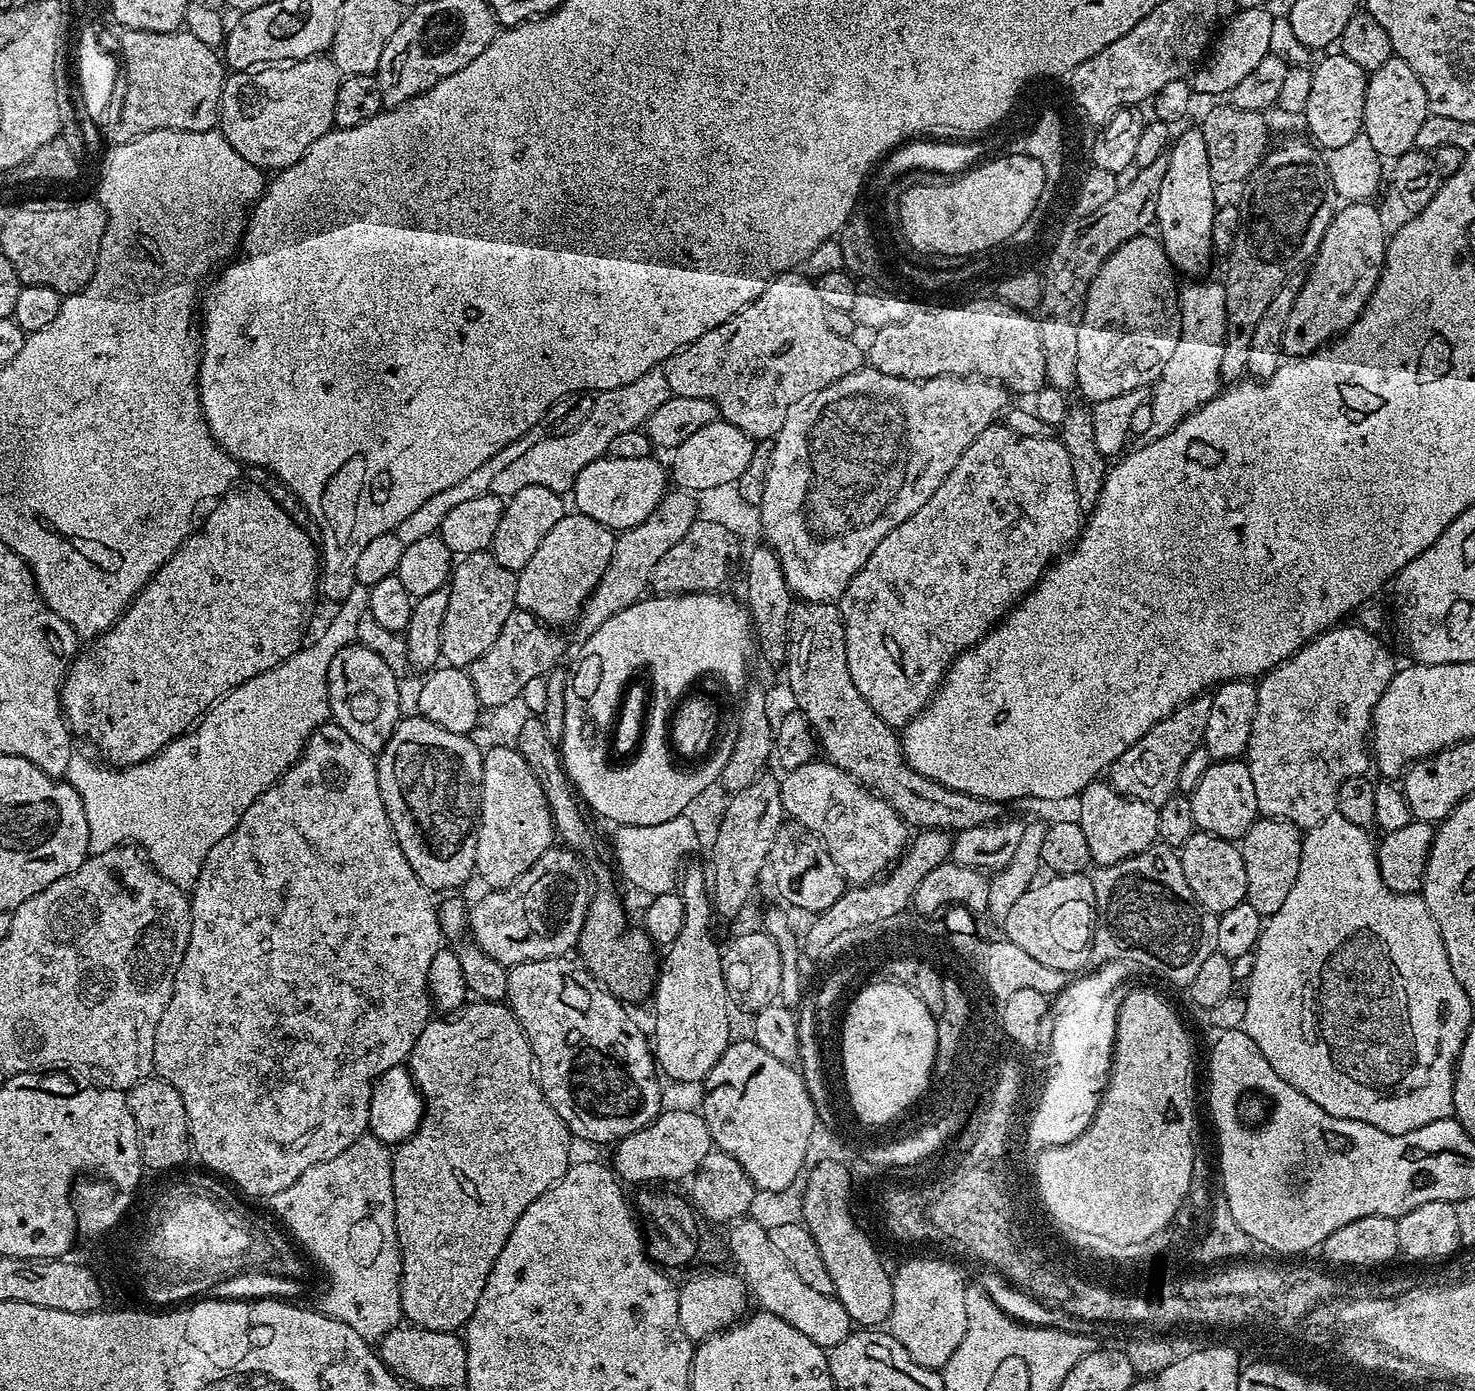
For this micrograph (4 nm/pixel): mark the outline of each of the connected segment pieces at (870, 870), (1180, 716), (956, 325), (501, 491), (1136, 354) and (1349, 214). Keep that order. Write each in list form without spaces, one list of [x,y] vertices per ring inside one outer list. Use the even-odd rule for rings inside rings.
[[[811,762],[785,771],[780,780],[780,794],[785,817],[801,824],[808,832],[813,832],[824,843],[824,849],[830,854],[834,866],[838,866],[849,885],[868,884],[883,876],[904,855],[904,850],[908,847],[910,829],[898,813],[885,800],[872,795],[863,784],[857,784],[841,768],[835,768],[830,763]]]
[[[1211,695],[1195,696],[1193,700],[1187,700],[1175,708],[1171,716],[1159,720],[1137,744],[1130,746],[1130,750],[1126,750],[1126,754],[1119,756],[1107,769],[1106,780],[1112,791],[1153,806],[1165,804],[1168,797],[1176,792],[1182,762],[1186,762],[1186,758],[1190,758],[1190,754],[1203,745],[1211,705]]]
[[[989,299],[985,303],[977,304],[957,304],[955,306],[927,306],[928,308],[918,307],[912,310],[906,318],[902,318],[902,322],[894,322],[891,326],[882,326],[875,329],[871,333],[872,341],[869,342],[868,348],[866,344],[866,360],[871,368],[878,370],[882,374],[890,374],[894,378],[906,378],[907,380],[925,380],[926,378],[938,378],[939,376],[970,376],[980,377],[985,380],[993,381],[997,384],[1003,384],[1009,393],[1028,392],[1027,394],[1035,394],[1045,387],[1046,381],[1044,371],[1046,370],[1046,362],[1044,361],[1044,351],[1042,350],[1042,341],[1038,338],[1038,326],[1035,319],[1029,313],[1019,312],[1017,308],[1011,308],[1009,312],[1002,312],[1000,307],[1004,302],[996,299]]]
[[[660,366],[646,370],[642,378],[634,378],[634,382],[626,386],[595,393],[590,418],[586,418],[578,430],[570,430],[570,434],[565,436],[545,435],[542,440],[531,441],[522,458],[510,462],[510,466],[505,466],[495,475],[488,492],[507,498],[518,494],[518,490],[523,490],[525,486],[546,486],[561,494],[571,493],[576,475],[590,466],[590,462],[601,459],[617,434],[626,434],[626,430],[631,428],[639,429],[648,416],[654,414],[654,410],[658,410],[658,406],[662,406],[662,402],[666,402],[671,395],[666,374]]]
[[[1141,234],[1122,242],[1122,244],[1113,250],[1110,255],[1104,258],[1104,262],[1100,265],[1100,269],[1098,270],[1096,276],[1093,277],[1092,281],[1088,283],[1088,293],[1084,297],[1083,311],[1080,313],[1080,324],[1078,326],[1078,342],[1080,343],[1078,346],[1078,354],[1080,355],[1080,359],[1078,361],[1078,388],[1081,388],[1081,390],[1089,396],[1089,401],[1095,402],[1097,400],[1105,400],[1105,398],[1114,398],[1118,394],[1126,394],[1135,388],[1143,388],[1151,385],[1162,374],[1162,370],[1166,366],[1166,362],[1170,362],[1170,354],[1174,354],[1174,346],[1178,346],[1178,338],[1180,337],[1180,297],[1178,295],[1178,284],[1175,284],[1175,282],[1172,281],[1172,276],[1174,277],[1174,269],[1168,260],[1168,256],[1164,253],[1163,244],[1160,243],[1159,239],[1157,239],[1155,235],[1148,235],[1149,234]]]
[[[1348,202],[1337,207],[1332,215],[1330,226],[1326,226],[1326,234],[1322,234],[1322,242],[1311,257],[1312,269],[1304,276],[1304,285],[1298,290],[1298,298],[1294,298],[1290,318],[1286,318],[1286,326],[1282,330],[1280,347],[1285,357],[1308,356],[1323,348],[1329,340],[1343,334],[1376,291],[1376,283],[1384,268],[1386,232],[1384,236],[1384,220],[1374,205],[1372,202]]]

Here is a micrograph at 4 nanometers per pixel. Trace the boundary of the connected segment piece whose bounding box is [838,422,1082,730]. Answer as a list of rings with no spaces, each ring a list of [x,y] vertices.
[[[1000,422],[982,430],[982,434],[978,434],[978,438],[974,438],[974,442],[966,446],[962,458],[958,458],[954,470],[946,474],[942,486],[938,486],[938,490],[934,490],[934,494],[930,494],[930,498],[926,498],[924,505],[914,510],[914,514],[906,518],[906,522],[894,526],[894,530],[890,530],[890,534],[886,534],[886,538],[882,538],[882,542],[874,546],[870,558],[866,558],[864,568],[850,578],[838,601],[840,621],[844,623],[844,649],[848,673],[858,694],[868,703],[876,717],[893,730],[903,729],[904,725],[931,700],[953,658],[965,648],[971,648],[976,644],[1012,607],[1014,601],[1025,592],[1031,591],[1045,568],[1073,543],[1081,524],[1082,509],[1076,500],[1076,491],[1070,474],[1070,454],[1066,454],[1066,446],[1062,446],[1059,438],[1022,438],[1022,434],[1014,434],[1014,430],[1004,427]]]

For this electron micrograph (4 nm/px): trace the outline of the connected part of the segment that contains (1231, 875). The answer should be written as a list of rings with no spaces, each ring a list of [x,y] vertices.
[[[1193,831],[1190,838],[1178,850],[1182,884],[1188,888],[1191,899],[1205,913],[1219,914],[1226,910],[1234,910],[1234,906],[1246,900],[1246,866],[1242,862],[1239,847],[1231,840],[1223,840],[1212,836],[1209,832]]]

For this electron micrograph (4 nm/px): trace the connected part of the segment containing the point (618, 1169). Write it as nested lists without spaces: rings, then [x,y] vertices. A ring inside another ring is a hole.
[[[676,1108],[673,1112],[661,1111],[651,1124],[619,1141],[615,1148],[610,1164],[617,1177],[635,1186],[648,1186],[653,1182],[668,1182],[664,1180],[687,1181],[698,1170],[702,1158],[713,1151],[714,1145],[708,1124],[699,1111]]]

